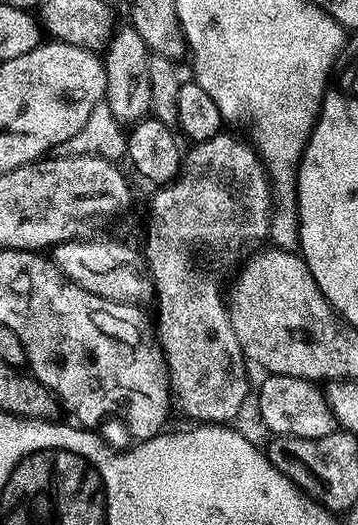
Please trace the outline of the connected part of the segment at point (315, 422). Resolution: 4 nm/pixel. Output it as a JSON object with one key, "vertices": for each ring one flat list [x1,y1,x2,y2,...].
{"vertices":[[266,374,262,387,256,390,259,414,267,425,269,433,274,436,292,438,323,438,335,433,334,412,330,407,329,397,318,391,319,387,307,378,284,376,283,374]]}

